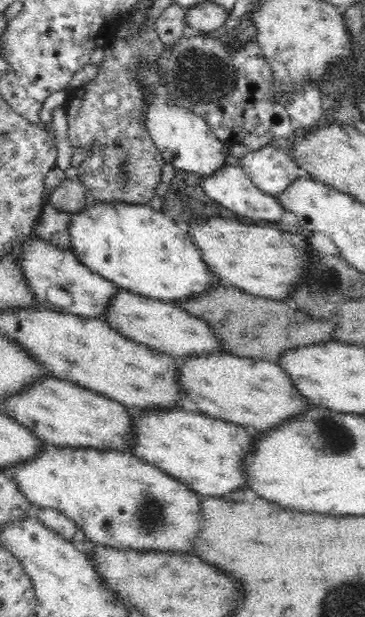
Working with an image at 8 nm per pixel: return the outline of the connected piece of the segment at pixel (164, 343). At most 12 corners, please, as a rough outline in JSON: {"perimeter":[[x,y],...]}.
{"perimeter":[[121,289],[102,318],[177,359],[224,352],[204,319]]}

